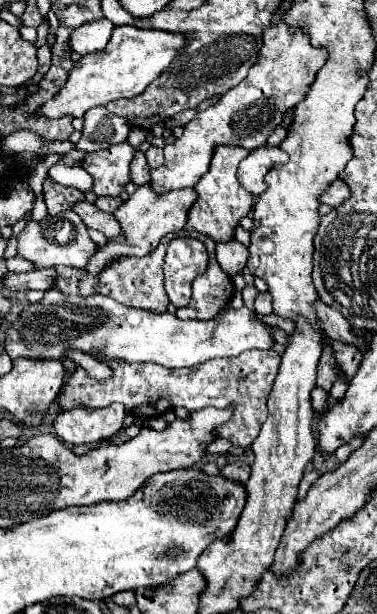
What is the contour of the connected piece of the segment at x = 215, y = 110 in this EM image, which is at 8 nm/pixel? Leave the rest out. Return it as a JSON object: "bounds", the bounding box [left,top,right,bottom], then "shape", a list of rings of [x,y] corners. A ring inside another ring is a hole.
{"bounds":[148,20,328,196],"shape":[[[284,20],[268,26],[262,40],[264,44],[258,60],[248,70],[248,76],[208,110],[198,112],[196,118],[184,126],[184,134],[176,142],[164,146],[164,162],[160,168],[150,172],[148,182],[158,196],[176,188],[194,188],[208,172],[212,150],[218,144],[242,146],[246,150],[256,150],[258,146],[266,144],[274,128],[282,124],[282,116],[304,100],[316,80],[316,72],[328,60],[326,48],[314,48],[306,32],[300,28],[290,30]]]}

